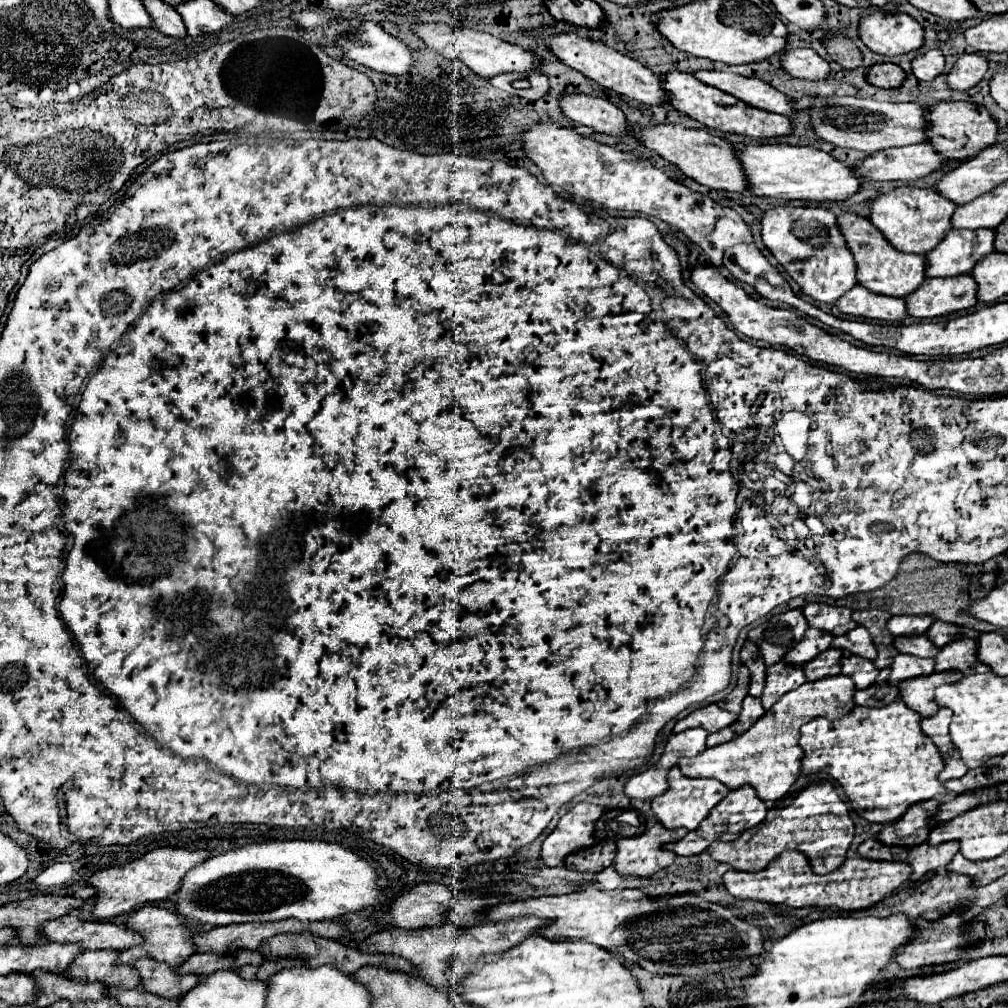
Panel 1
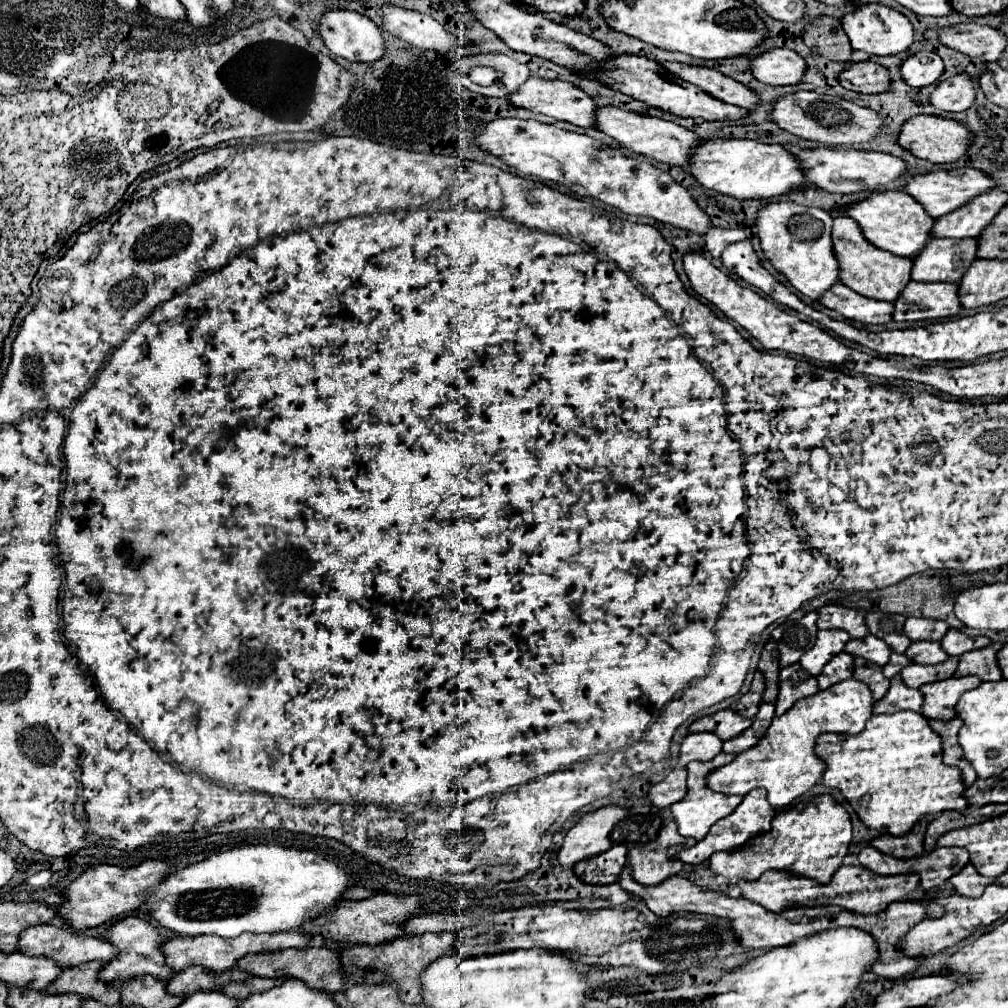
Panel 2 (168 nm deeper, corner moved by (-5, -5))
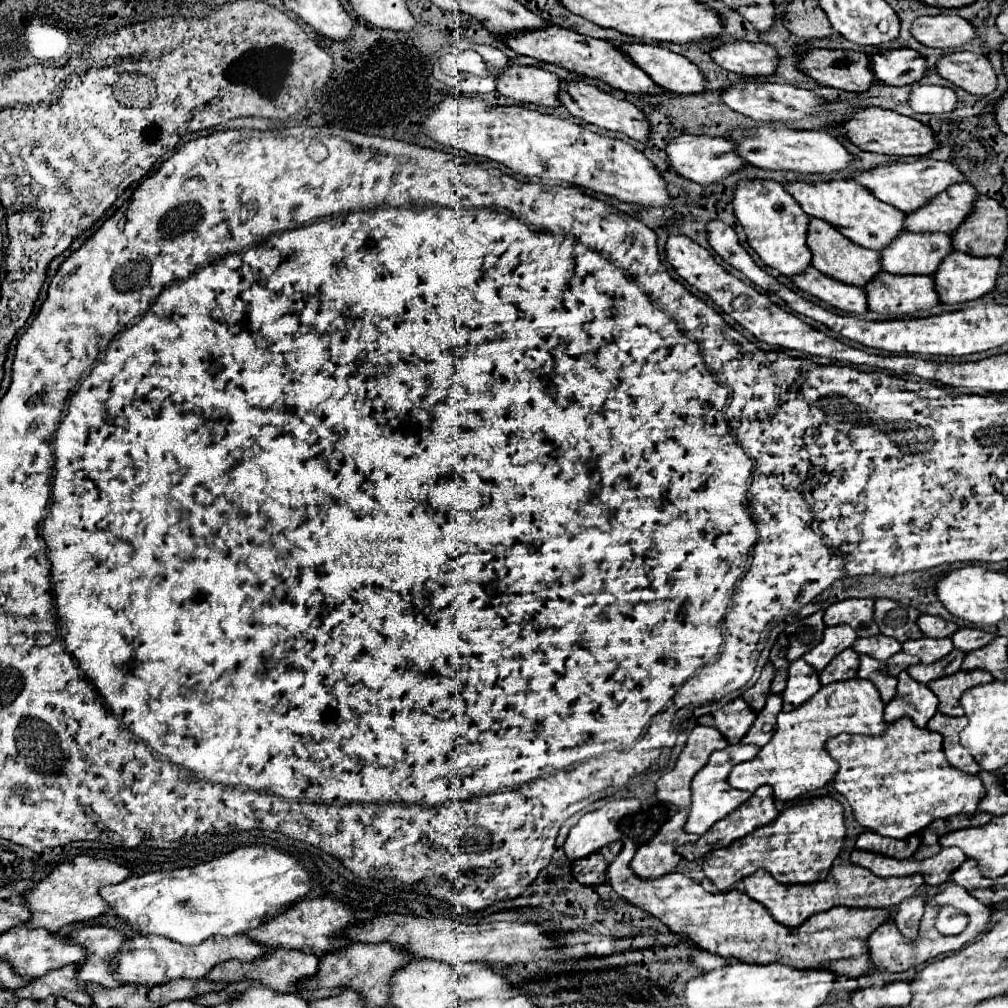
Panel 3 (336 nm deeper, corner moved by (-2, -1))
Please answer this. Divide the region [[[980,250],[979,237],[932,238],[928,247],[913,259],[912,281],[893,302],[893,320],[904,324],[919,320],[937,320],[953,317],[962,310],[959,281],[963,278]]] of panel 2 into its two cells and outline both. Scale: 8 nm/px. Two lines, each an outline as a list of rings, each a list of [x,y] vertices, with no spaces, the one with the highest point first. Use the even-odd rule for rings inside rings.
[[[979,237],[932,238],[928,247],[924,248],[924,251],[917,255],[916,259],[913,259],[912,281],[959,283],[977,259],[978,250],[980,250]]]
[[[911,281],[892,303],[893,320],[904,324],[953,317],[962,310],[959,284]]]

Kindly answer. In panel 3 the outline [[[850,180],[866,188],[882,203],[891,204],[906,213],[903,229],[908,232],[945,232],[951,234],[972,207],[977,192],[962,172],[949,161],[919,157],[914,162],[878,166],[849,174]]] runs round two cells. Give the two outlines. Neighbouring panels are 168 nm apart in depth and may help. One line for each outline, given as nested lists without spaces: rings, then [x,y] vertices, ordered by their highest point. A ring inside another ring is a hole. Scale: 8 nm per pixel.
[[[927,156],[919,157],[914,162],[904,162],[878,166],[869,170],[862,170],[849,174],[850,180],[866,188],[871,195],[876,196],[882,203],[891,204],[902,213],[914,212],[926,202],[930,202],[933,196],[938,196],[940,192],[946,190],[948,186],[958,182],[967,182],[962,172],[949,161],[933,159]]]
[[[967,182],[954,183],[933,196],[918,210],[906,213],[903,229],[908,232],[945,232],[951,234],[972,207],[977,192]]]

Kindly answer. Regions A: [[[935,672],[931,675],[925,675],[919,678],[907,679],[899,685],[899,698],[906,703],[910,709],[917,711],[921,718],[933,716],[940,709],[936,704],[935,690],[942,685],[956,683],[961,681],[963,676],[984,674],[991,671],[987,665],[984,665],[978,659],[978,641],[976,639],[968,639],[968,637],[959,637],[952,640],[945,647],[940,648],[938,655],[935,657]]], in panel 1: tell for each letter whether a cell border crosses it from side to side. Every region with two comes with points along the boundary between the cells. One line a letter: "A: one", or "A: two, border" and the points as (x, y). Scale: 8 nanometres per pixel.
A: two, border (935, 672), (957, 670), (963, 675)

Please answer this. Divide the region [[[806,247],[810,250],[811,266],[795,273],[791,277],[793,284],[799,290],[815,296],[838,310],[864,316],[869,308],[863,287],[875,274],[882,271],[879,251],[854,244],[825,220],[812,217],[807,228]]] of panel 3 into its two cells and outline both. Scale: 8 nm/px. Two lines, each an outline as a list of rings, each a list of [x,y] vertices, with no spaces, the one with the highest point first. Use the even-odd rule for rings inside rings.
[[[810,217],[807,228],[806,247],[810,250],[811,266],[850,286],[865,287],[875,274],[882,271],[880,267],[879,251],[870,250],[858,246],[846,239],[837,228],[828,224],[825,220]]]
[[[807,266],[795,273],[791,280],[799,290],[851,315],[864,316],[869,310],[863,287],[850,286]]]

